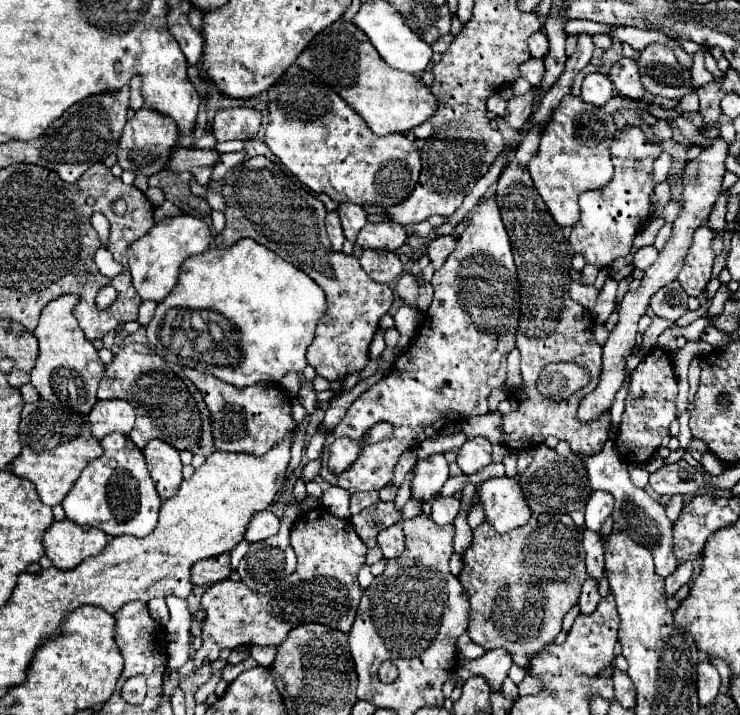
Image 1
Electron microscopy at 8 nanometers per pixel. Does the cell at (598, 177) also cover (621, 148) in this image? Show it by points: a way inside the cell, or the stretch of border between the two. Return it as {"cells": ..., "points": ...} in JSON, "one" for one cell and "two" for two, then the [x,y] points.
{"cells":"two","points":[[569,229],[574,227],[574,224],[580,219],[579,197],[585,191],[604,188],[612,179],[615,168],[610,148],[618,132]]}

